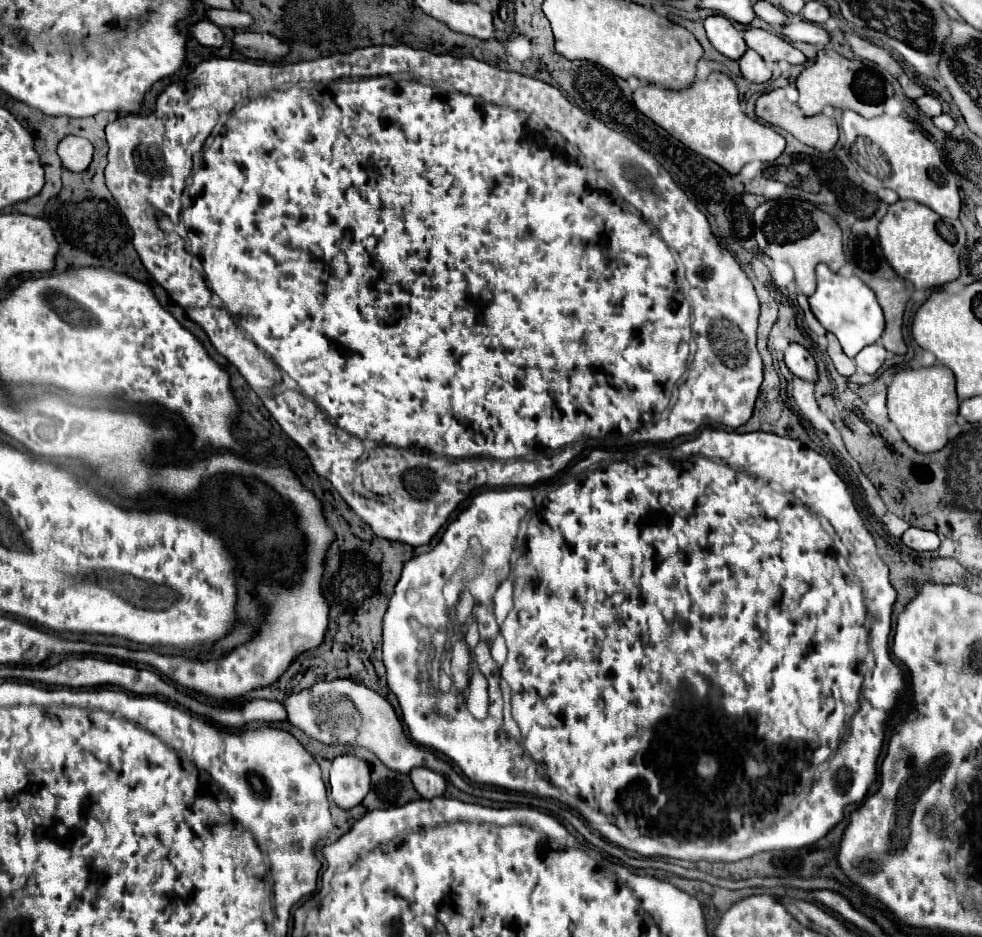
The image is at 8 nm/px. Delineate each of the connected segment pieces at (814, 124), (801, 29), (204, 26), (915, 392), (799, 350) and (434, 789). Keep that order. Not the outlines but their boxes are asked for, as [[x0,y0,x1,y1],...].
[[756,90,838,152],[780,16,830,44],[190,22,226,48],[888,364,958,454],[784,344,818,382],[410,768,446,800]]

